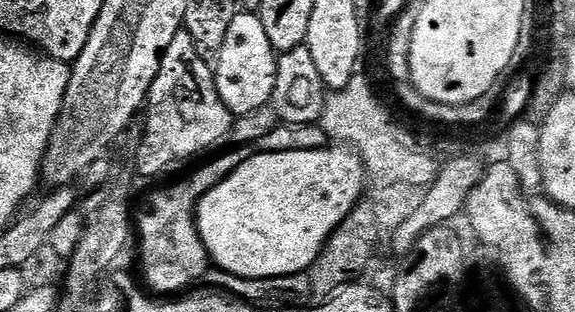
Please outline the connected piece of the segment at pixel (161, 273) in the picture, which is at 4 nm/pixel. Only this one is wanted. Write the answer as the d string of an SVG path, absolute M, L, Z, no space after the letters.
M198 163L187 177L156 190L143 203L142 210L137 210L136 237L142 240L138 249L142 252L142 277L147 290L158 295L178 295L212 269L212 258L202 242L197 219L198 204L212 190L211 185L206 185L206 164Z

